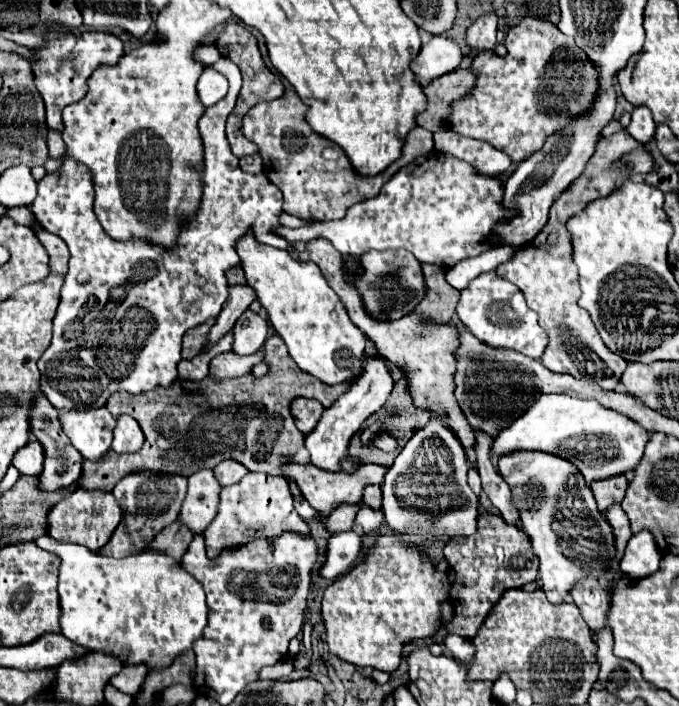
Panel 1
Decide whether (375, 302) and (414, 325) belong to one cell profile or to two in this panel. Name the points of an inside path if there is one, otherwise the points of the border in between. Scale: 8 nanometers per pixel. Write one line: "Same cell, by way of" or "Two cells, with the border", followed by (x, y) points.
Two cells, with the border (354, 285), (361, 296), (367, 313), (374, 319), (383, 321), (399, 320), (413, 313)

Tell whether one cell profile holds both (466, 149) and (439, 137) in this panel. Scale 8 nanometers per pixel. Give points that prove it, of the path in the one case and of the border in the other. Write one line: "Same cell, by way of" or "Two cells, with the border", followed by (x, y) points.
Same cell, by way of (459, 149)

